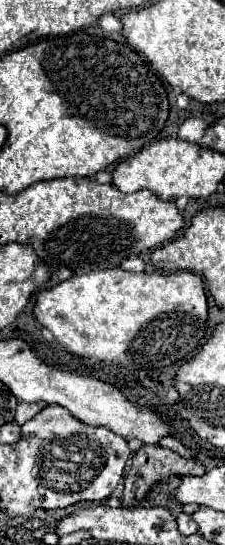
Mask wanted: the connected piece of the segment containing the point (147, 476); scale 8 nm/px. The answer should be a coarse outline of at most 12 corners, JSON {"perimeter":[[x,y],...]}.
{"perimeter":[[141,445],[125,473],[121,507],[141,505],[155,483],[203,475],[193,459]]}

